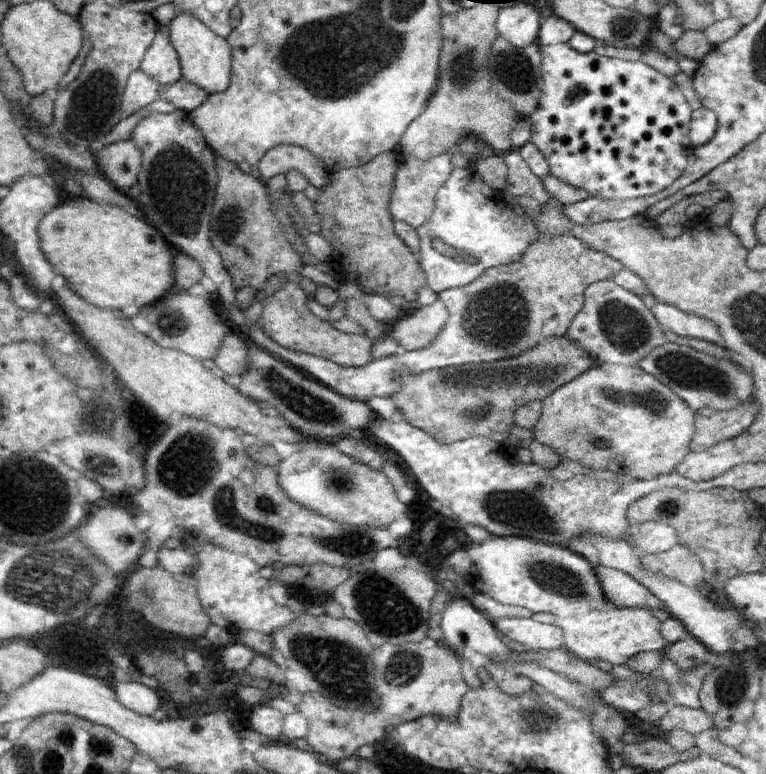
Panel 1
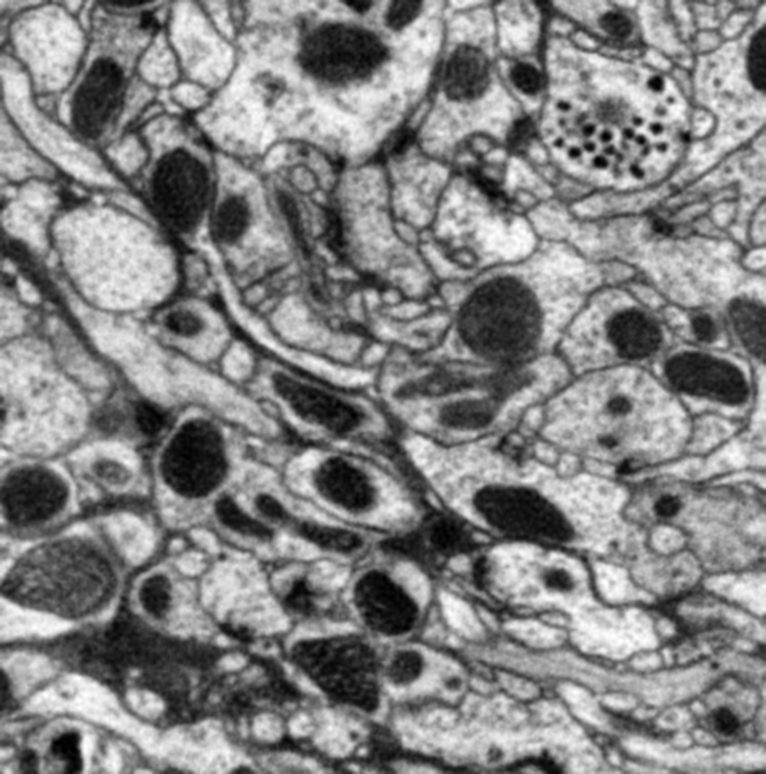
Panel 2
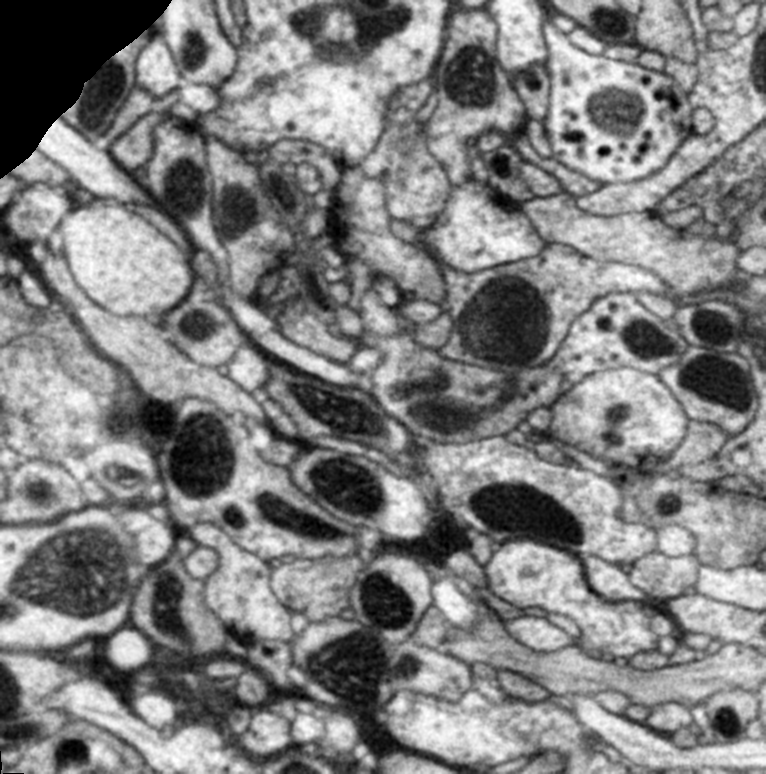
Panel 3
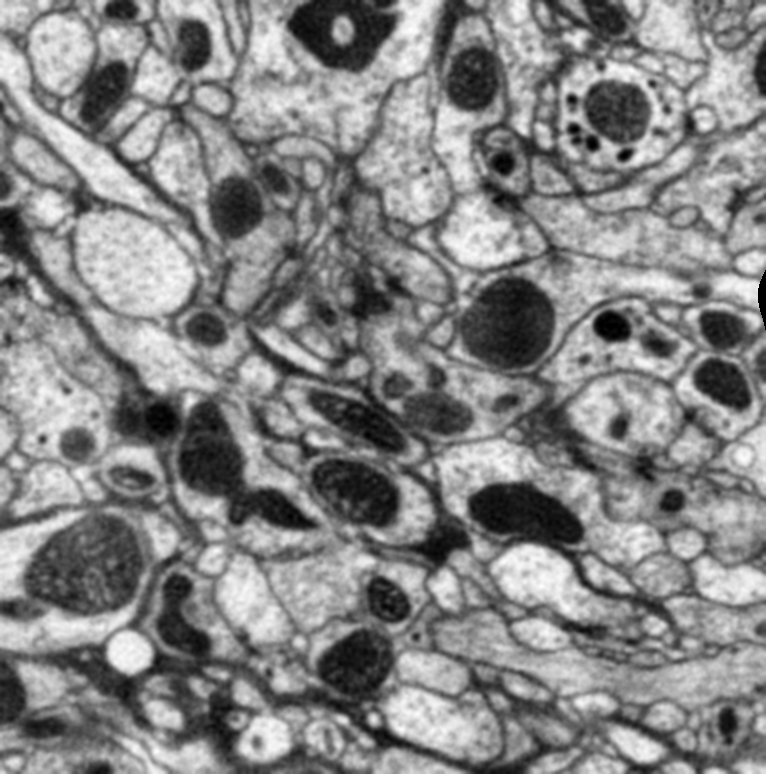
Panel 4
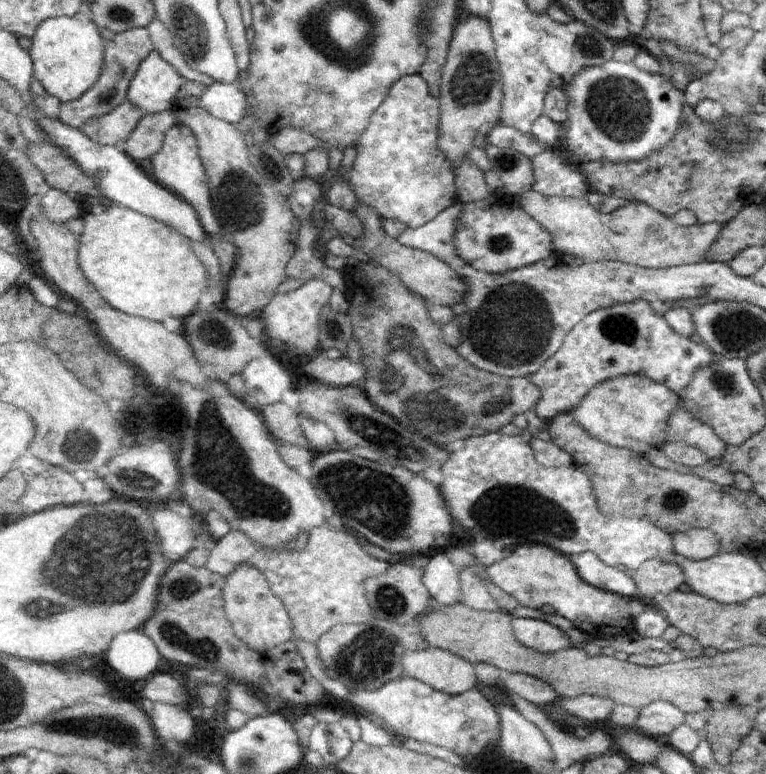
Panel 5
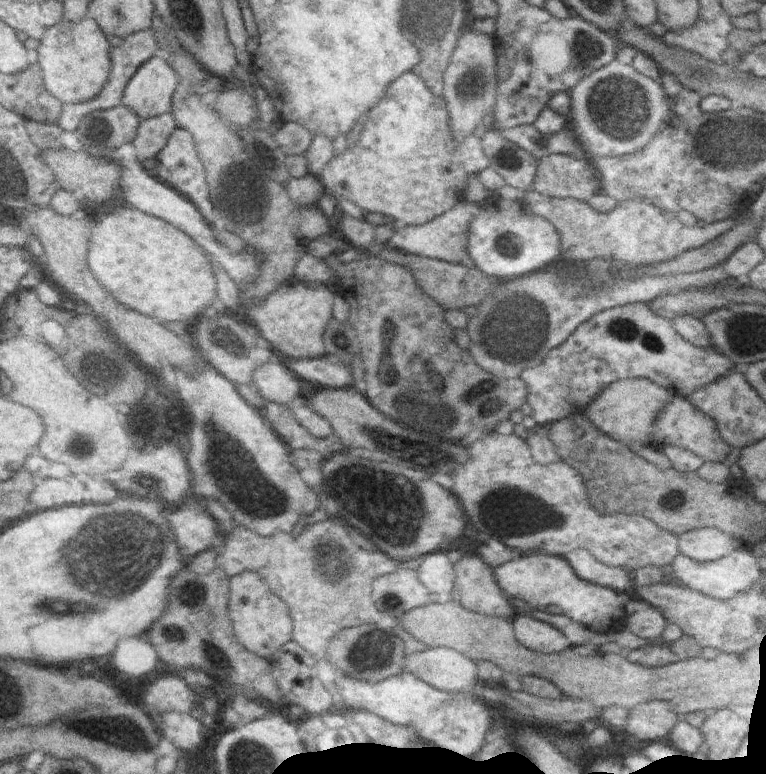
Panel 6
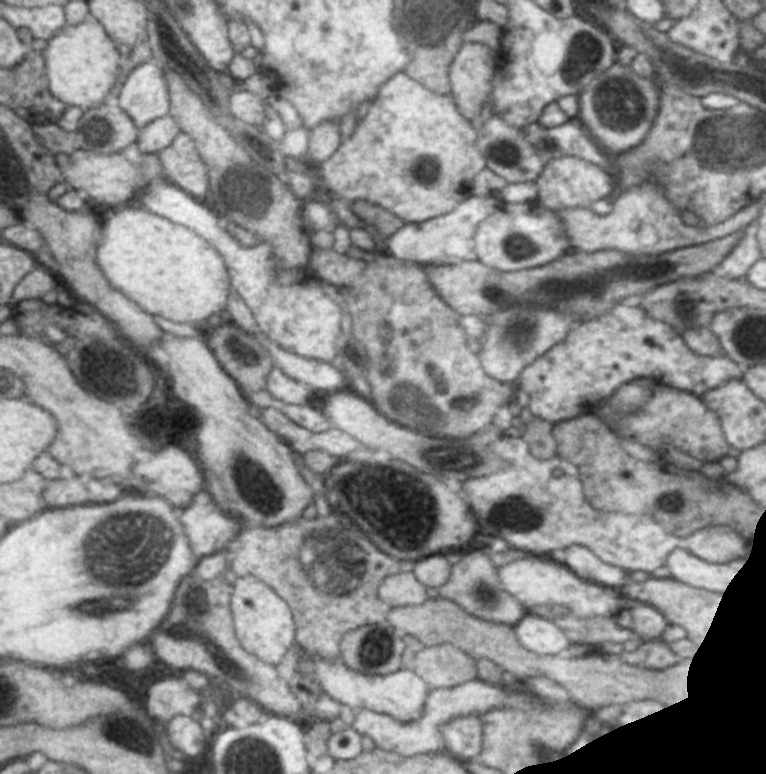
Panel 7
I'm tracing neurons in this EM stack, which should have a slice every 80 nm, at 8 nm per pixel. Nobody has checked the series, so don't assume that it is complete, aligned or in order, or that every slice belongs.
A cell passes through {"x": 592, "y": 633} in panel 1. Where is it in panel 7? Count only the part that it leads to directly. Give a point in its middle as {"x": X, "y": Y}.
{"x": 534, "y": 581}

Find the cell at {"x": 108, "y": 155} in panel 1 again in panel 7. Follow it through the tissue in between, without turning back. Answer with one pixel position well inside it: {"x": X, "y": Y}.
{"x": 156, "y": 138}

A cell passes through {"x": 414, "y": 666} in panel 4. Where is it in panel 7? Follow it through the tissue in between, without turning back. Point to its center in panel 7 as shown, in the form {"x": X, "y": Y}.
{"x": 445, "y": 666}

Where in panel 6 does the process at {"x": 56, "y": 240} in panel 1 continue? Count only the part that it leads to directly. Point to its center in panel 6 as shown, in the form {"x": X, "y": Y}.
{"x": 156, "y": 269}

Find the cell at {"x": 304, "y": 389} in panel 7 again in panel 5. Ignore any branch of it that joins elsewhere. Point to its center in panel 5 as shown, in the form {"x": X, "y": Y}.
{"x": 266, "y": 380}

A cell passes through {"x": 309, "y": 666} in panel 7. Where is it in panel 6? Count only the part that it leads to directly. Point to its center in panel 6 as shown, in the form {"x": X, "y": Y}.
{"x": 456, "y": 723}

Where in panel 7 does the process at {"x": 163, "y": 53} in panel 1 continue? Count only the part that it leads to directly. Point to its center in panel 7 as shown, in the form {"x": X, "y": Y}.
{"x": 145, "y": 95}

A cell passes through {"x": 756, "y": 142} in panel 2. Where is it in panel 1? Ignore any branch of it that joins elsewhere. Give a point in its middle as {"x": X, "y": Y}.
{"x": 749, "y": 178}

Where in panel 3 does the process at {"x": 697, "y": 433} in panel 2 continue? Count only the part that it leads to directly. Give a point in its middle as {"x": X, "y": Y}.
{"x": 703, "y": 440}

